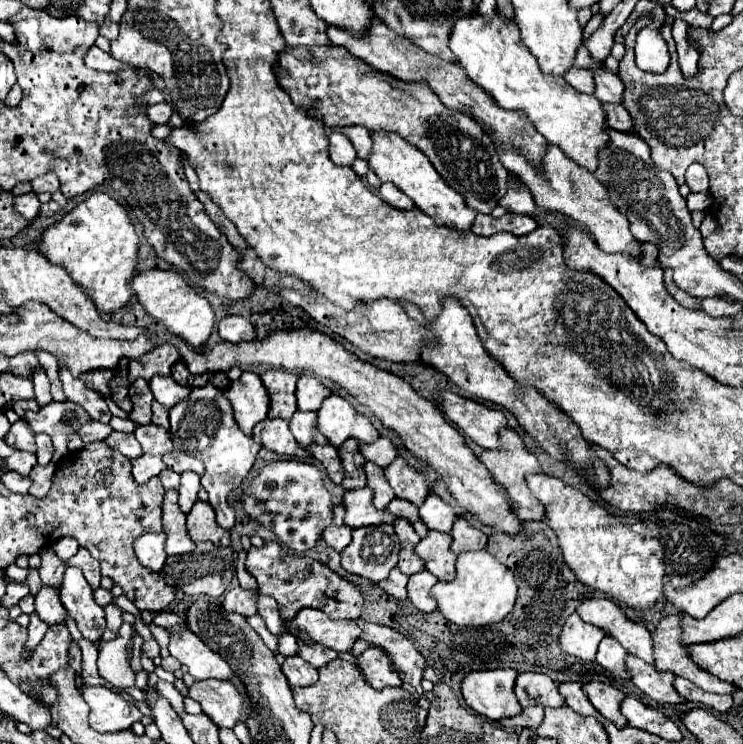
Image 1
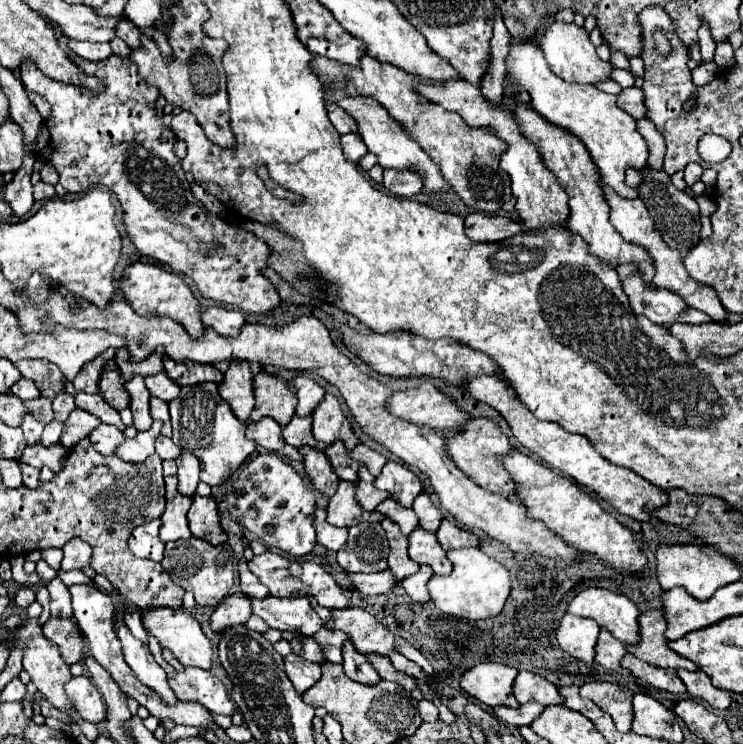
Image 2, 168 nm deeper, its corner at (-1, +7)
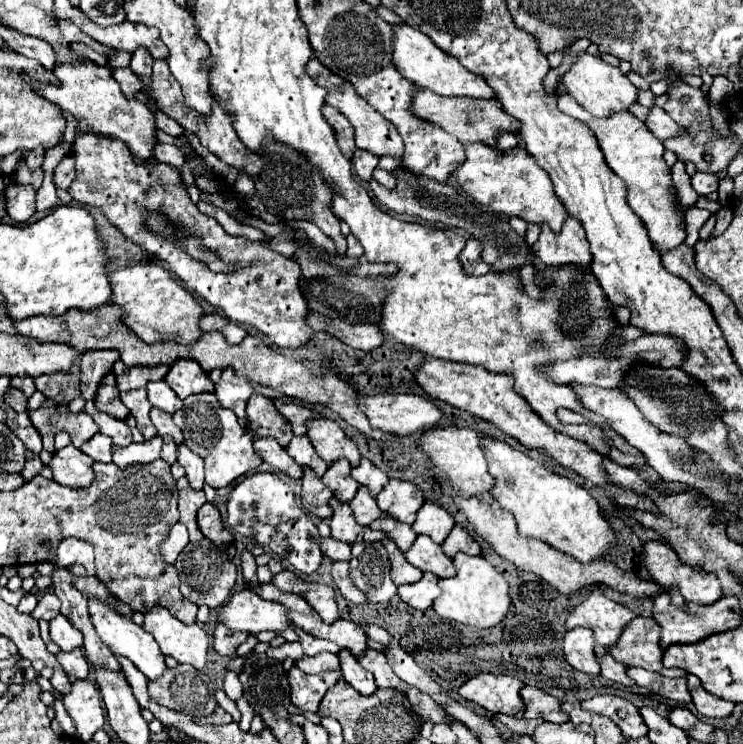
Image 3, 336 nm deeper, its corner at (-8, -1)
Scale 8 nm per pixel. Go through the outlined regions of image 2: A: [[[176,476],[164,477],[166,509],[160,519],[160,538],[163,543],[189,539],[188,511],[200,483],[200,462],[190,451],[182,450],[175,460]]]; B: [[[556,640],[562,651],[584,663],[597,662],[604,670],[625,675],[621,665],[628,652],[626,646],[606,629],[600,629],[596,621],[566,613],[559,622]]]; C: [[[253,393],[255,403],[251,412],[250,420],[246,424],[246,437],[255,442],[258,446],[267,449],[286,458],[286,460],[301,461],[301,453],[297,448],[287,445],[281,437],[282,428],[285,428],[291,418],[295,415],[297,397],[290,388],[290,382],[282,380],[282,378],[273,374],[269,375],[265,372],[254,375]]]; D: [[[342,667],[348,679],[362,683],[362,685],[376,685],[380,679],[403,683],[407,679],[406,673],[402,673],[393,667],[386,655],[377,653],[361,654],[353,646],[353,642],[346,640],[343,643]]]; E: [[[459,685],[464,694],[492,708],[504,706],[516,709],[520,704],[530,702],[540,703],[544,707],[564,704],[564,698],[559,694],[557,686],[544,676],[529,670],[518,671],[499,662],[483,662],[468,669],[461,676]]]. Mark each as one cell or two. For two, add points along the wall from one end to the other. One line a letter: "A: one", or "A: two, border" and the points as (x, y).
A: two, border (176, 476), (177, 488), (183, 494), (193, 496)
B: two, border (600, 629), (594, 645), (594, 661)
C: two, border (249, 421), (254, 422), (263, 417), (270, 417), (282, 427)
D: two, border (365, 654), (364, 657), (372, 665), (380, 678)
E: two, border (519, 671), (513, 681), (512, 693), (520, 703)

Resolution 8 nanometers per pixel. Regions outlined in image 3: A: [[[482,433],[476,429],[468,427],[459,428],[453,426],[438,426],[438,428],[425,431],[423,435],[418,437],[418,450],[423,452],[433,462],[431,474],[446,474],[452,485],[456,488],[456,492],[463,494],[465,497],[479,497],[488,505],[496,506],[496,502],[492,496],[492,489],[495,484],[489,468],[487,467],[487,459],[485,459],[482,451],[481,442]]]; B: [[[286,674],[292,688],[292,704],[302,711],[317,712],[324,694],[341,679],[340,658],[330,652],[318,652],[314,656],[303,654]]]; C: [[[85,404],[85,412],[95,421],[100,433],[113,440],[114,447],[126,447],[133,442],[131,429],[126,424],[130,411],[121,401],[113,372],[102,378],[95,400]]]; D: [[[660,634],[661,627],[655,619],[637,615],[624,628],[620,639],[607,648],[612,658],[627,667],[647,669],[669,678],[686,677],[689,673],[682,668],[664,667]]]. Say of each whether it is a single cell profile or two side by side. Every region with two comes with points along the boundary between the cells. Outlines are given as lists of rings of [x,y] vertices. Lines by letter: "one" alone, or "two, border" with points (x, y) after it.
A: one
B: two, border (295, 663), (305, 672), (312, 674), (325, 670), (340, 672)
C: two, border (95, 400), (94, 403), (98, 410), (125, 420)
D: one

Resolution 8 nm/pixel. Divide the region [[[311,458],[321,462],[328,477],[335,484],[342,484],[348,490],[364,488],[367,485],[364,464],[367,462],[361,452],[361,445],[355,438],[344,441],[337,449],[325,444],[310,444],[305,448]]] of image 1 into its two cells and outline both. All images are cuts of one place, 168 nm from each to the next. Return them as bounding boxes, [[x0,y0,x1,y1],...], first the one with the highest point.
[[337,438,367,490],[305,444,345,484]]

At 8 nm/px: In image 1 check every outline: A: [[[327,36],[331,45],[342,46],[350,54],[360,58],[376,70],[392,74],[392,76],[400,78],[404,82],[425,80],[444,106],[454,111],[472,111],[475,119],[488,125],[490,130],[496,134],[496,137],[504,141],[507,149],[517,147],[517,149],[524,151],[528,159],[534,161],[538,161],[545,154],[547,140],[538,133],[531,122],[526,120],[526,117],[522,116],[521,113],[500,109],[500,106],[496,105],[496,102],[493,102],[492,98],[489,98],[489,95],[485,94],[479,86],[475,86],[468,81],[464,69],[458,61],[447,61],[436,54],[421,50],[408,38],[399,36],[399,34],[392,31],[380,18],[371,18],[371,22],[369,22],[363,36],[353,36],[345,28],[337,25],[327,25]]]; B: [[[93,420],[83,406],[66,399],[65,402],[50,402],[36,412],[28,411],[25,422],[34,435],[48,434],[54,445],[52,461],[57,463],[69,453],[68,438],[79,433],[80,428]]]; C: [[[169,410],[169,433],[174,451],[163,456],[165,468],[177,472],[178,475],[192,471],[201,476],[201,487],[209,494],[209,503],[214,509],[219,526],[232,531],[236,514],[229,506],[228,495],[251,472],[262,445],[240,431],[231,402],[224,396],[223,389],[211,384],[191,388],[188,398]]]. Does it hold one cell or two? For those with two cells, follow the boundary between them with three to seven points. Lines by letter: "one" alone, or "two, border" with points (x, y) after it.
A: one
B: one
C: two, border (174, 451), (177, 450), (194, 455), (203, 464), (204, 471), (201, 476)

